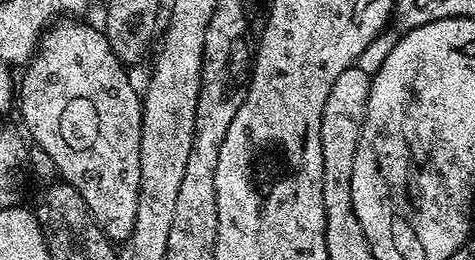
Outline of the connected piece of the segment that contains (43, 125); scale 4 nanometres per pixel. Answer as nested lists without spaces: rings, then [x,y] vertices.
[[[63,17],[58,21],[52,22],[51,26],[43,32],[43,38],[40,39],[35,56],[30,63],[26,64],[22,81],[17,87],[17,111],[23,118],[23,123],[27,126],[26,134],[34,146],[45,149],[49,157],[53,157],[53,165],[56,172],[61,176],[62,182],[73,185],[77,193],[85,201],[89,213],[97,221],[97,225],[108,235],[119,241],[126,241],[133,233],[133,221],[137,221],[137,197],[141,189],[141,129],[143,128],[143,100],[140,92],[135,92],[135,87],[131,84],[131,79],[127,76],[128,68],[125,64],[114,55],[113,49],[110,48],[109,41],[106,39],[104,32],[97,26],[90,27],[87,23],[79,23],[78,18]]]

